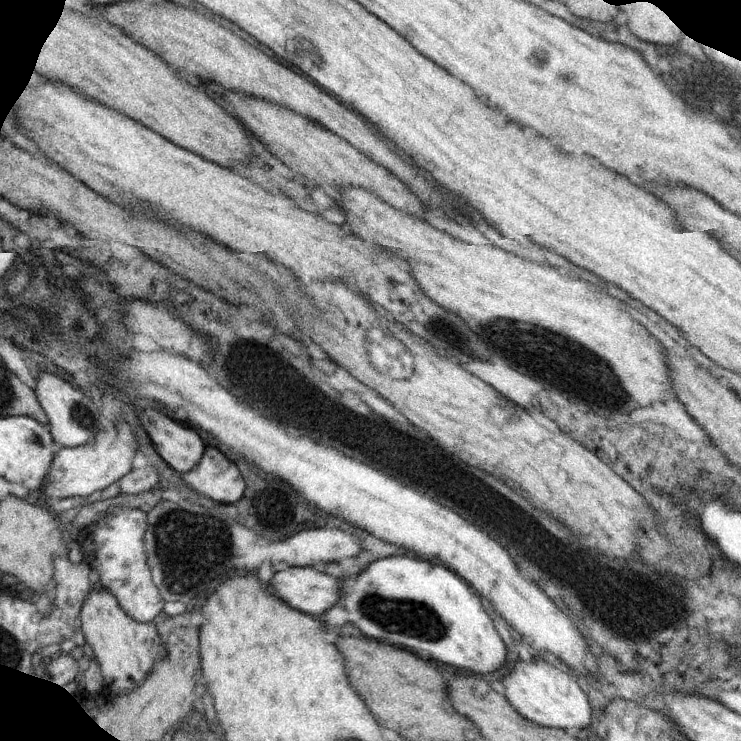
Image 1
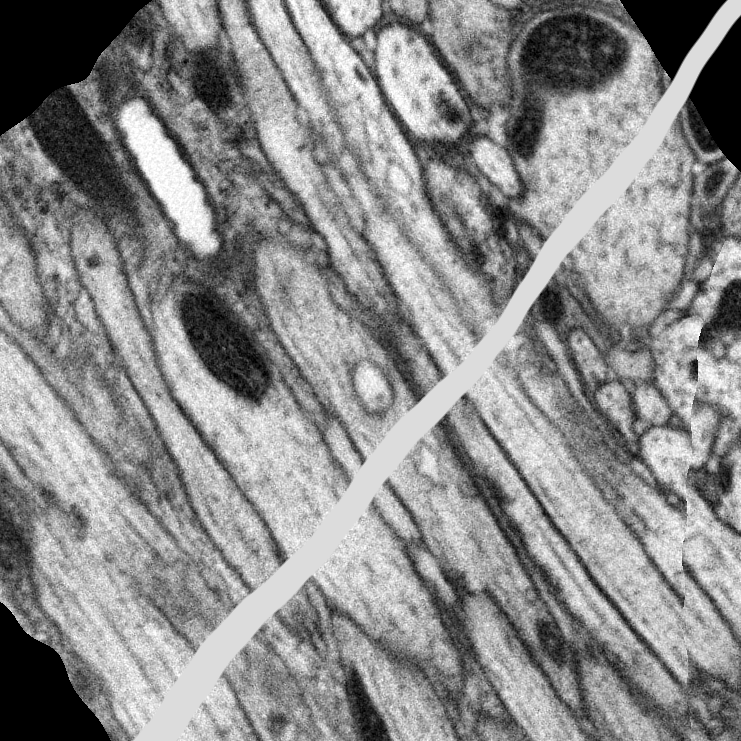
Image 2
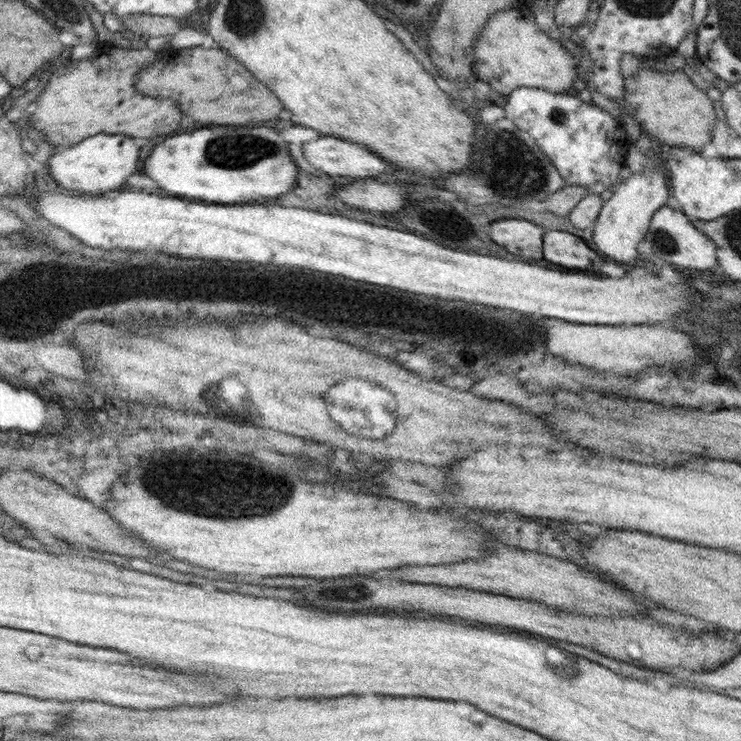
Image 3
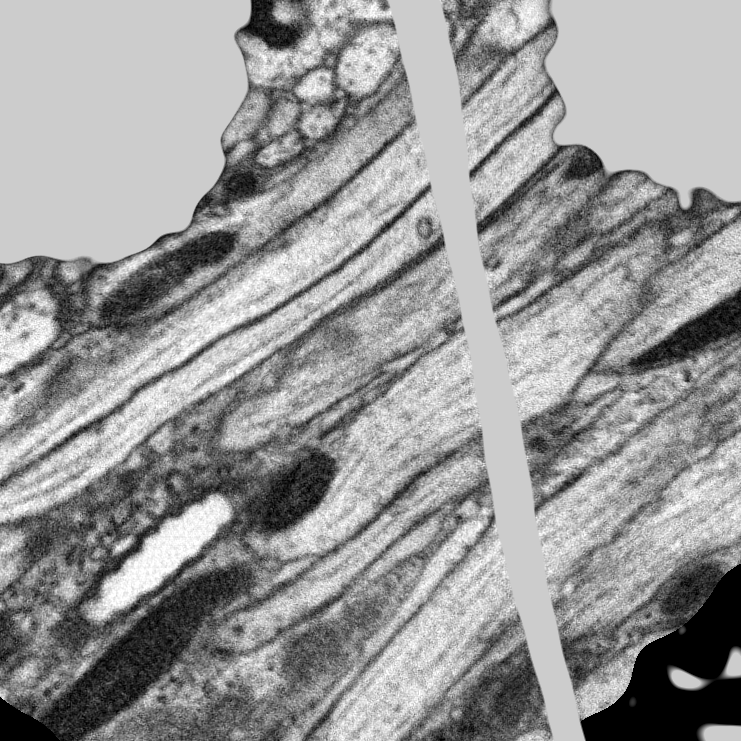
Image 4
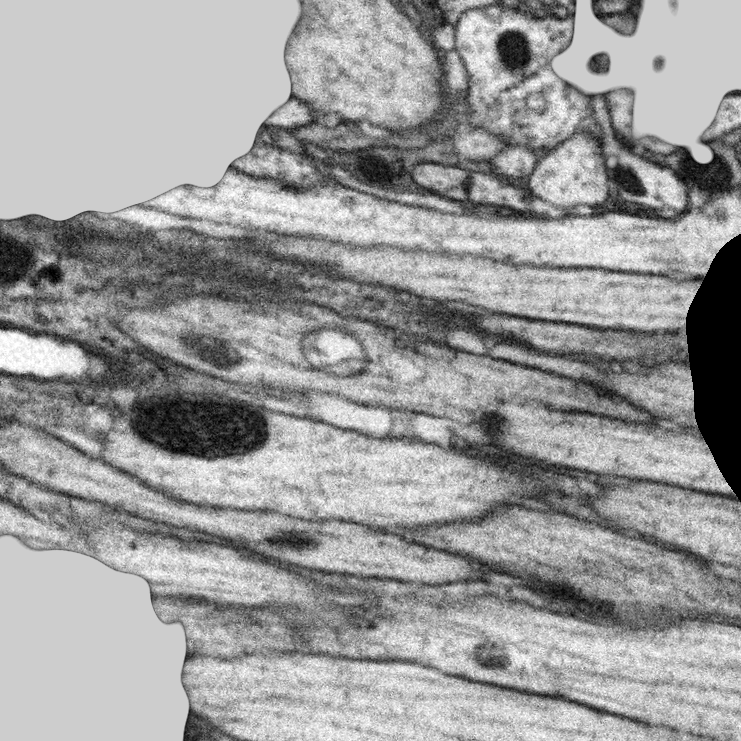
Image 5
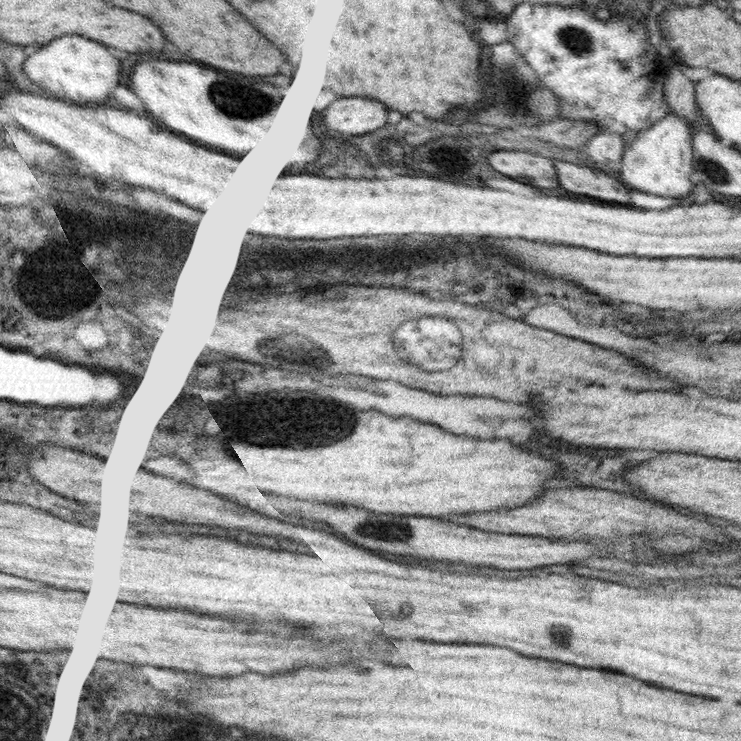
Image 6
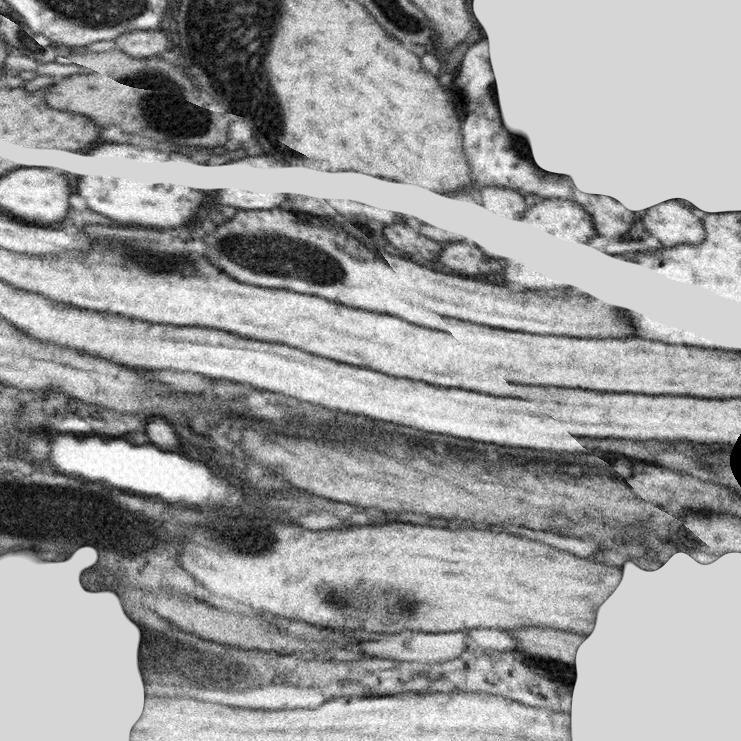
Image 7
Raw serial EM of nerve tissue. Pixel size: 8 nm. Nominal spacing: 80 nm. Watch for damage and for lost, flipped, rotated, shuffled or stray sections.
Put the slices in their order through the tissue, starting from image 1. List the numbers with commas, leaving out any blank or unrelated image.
1, 3, 6, 5, 2, 4, 7

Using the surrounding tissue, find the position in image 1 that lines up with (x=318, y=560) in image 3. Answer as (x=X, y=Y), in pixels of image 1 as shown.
(x=481, y=257)

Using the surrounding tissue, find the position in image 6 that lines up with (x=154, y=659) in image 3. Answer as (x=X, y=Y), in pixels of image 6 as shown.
(x=222, y=621)

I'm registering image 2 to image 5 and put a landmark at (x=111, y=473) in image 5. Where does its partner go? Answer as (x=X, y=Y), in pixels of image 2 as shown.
(x=129, y=306)

